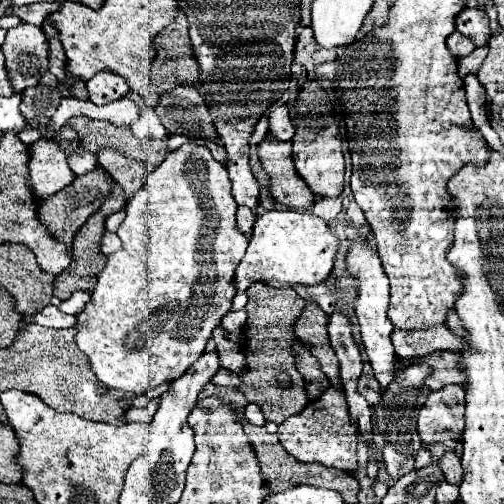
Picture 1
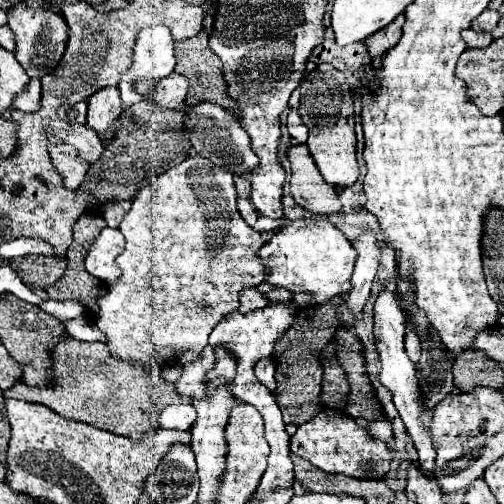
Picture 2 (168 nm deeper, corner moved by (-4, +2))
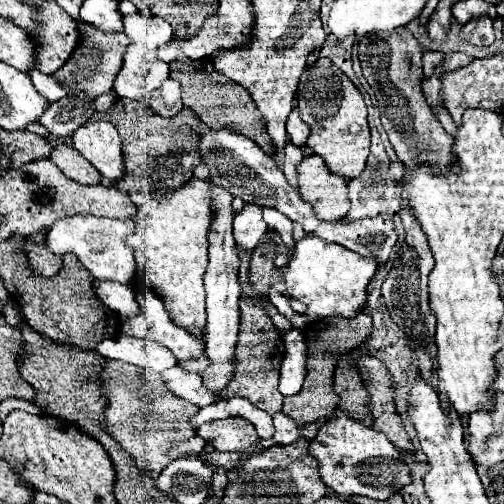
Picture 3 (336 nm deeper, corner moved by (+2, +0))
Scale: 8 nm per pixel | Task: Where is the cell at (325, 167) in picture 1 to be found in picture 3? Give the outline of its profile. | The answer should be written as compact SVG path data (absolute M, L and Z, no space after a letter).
M319 58L301 74L297 90L297 108L301 118L311 128L307 146L313 148L315 154L323 156L329 170L343 178L361 176L371 146L367 106L363 102L361 92L351 88L351 80L345 78L345 74L339 68L335 68L335 64L329 58Z

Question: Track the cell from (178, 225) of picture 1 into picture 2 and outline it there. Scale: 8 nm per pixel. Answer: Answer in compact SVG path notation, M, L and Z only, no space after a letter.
M193 154L193 156L187 156L181 164L169 168L167 172L159 174L151 186L139 190L139 194L135 196L133 200L133 208L125 214L119 230L123 232L127 244L125 244L125 250L117 256L117 266L121 268L121 276L115 284L109 286L109 290L97 298L97 306L99 306L99 312L95 316L95 324L99 326L99 330L105 334L107 338L107 348L109 348L109 354L123 360L123 362L129 362L131 366L141 366L141 368L147 368L153 364L153 356L161 356L163 358L163 364L171 366L171 364L179 364L179 358L185 354L185 352L201 352L205 346L207 346L207 338L211 334L211 330L217 326L217 322L229 314L229 312L235 312L239 308L239 294L247 288L253 288L257 284L263 282L265 278L265 272L263 272L263 266L257 262L257 250L261 248L263 244L263 238L259 236L257 230L253 230L251 226L245 224L245 220L239 216L239 210L237 210L237 190L235 190L235 184L233 184L233 178L229 174L229 170L225 168L219 168L215 166L209 158L201 156L201 154Z

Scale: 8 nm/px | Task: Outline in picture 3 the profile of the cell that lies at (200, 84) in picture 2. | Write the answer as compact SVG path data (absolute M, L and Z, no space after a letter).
M173 62L171 64L171 78L181 84L181 98L187 108L191 108L209 128L213 130L231 130L237 134L247 136L249 140L257 142L257 146L273 156L273 140L269 140L269 134L265 132L265 120L261 120L261 114L257 112L257 106L253 104L251 96L229 78L221 76L219 72L211 70L195 70L187 62Z

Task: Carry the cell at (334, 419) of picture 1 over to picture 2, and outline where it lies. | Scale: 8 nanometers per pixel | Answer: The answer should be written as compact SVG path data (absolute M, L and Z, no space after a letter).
M321 410L321 414L317 414L311 422L301 424L291 436L291 452L309 460L313 466L325 472L345 474L353 478L381 480L389 472L391 462L389 448L383 442L369 438L367 430L357 426L357 422L351 416L341 416L335 410Z

